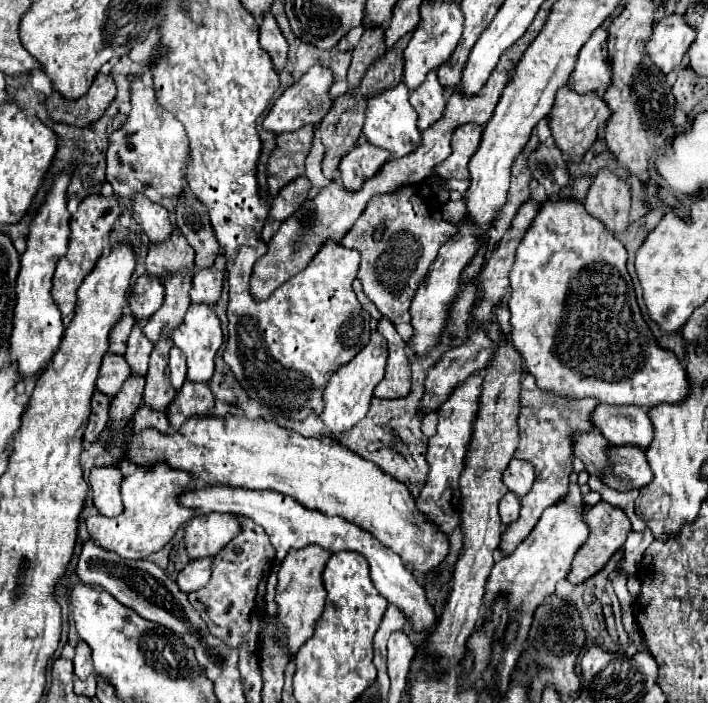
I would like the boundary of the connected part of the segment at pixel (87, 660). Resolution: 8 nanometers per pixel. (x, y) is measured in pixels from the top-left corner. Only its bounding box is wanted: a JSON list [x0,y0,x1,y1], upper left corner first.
[74,642,94,680]

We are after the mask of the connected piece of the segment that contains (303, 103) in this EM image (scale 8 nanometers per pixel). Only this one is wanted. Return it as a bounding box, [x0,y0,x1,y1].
[264,66,334,132]

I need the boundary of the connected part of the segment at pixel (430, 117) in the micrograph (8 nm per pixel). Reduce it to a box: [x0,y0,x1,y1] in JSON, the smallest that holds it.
[410,72,446,130]

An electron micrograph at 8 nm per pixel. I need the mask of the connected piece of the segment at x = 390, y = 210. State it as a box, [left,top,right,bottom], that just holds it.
[342,182,456,324]

